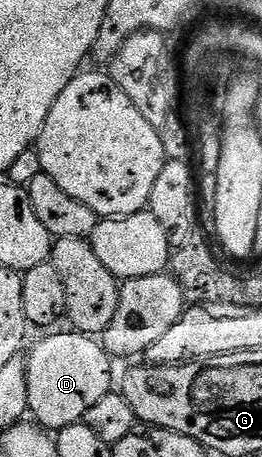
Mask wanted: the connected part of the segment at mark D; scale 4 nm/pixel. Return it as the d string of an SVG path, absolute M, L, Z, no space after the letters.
M76 332L68 333L69 334L53 334L50 338L43 339L30 354L27 354L27 361L25 363L25 367L27 368L27 400L29 401L29 414L35 419L36 425L49 432L56 432L62 430L64 426L73 426L76 422L82 421L87 412L87 408L91 408L97 401L103 400L103 396L107 396L114 389L112 366L114 363L111 361L111 355L105 351L104 345L102 345L96 337L87 334L78 334Z

